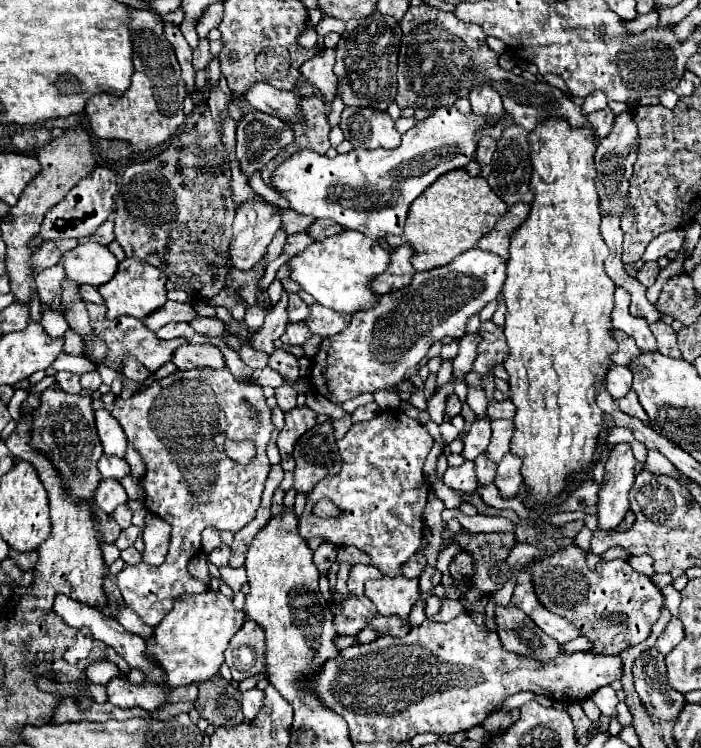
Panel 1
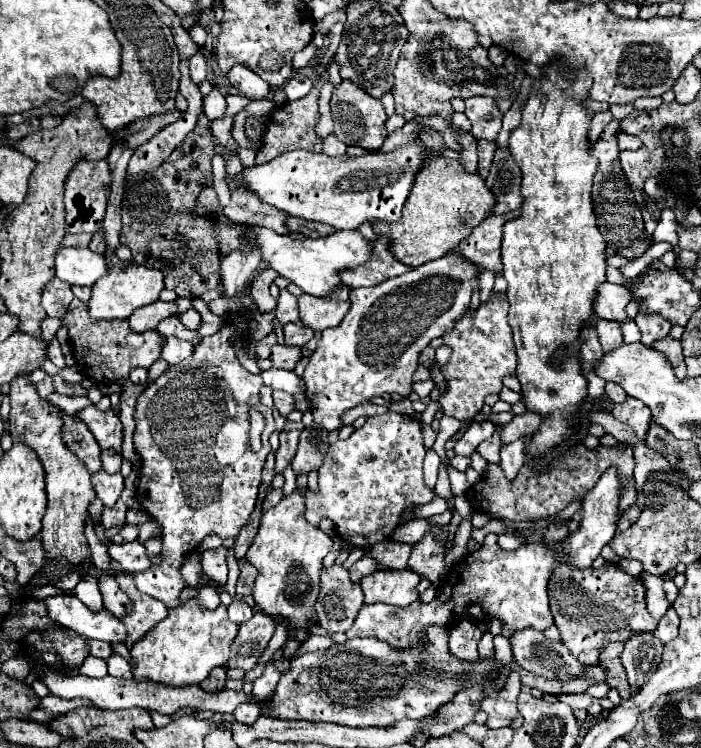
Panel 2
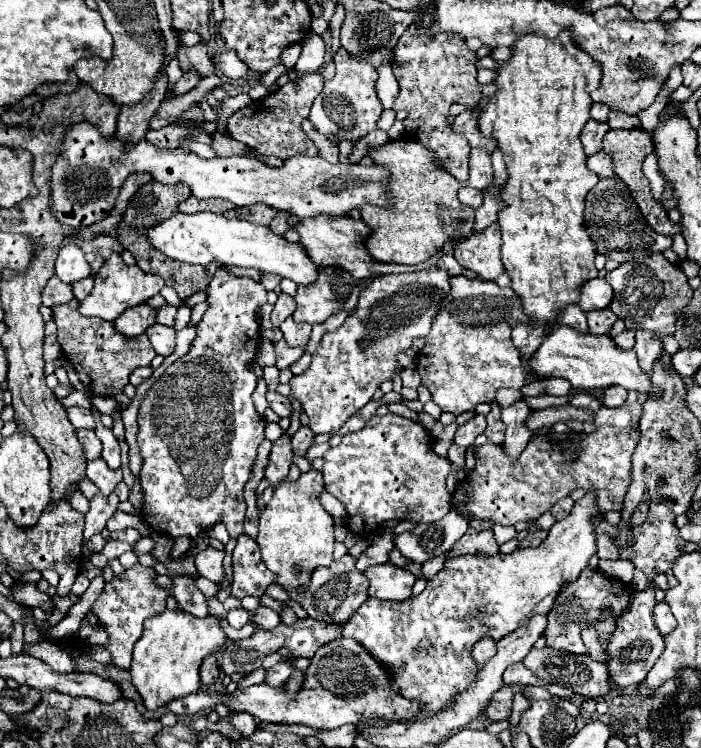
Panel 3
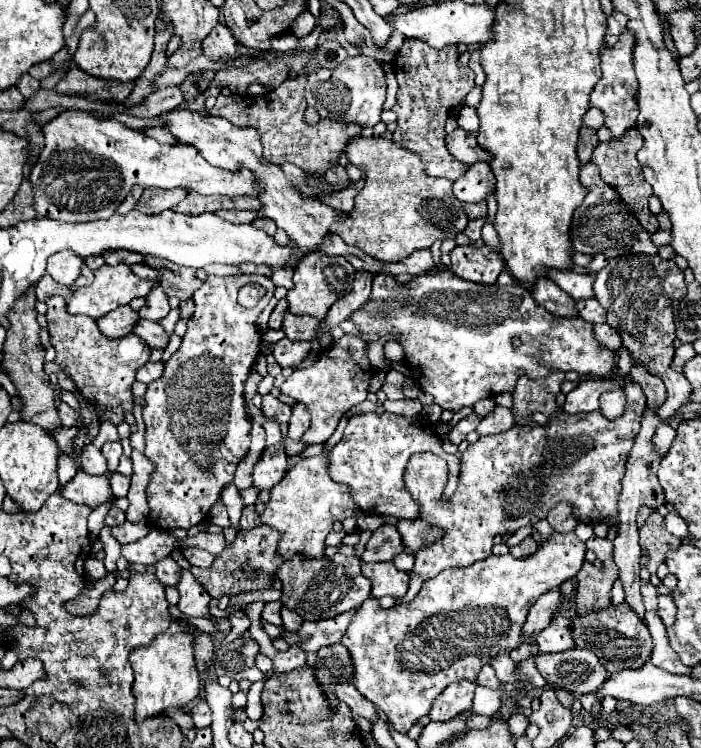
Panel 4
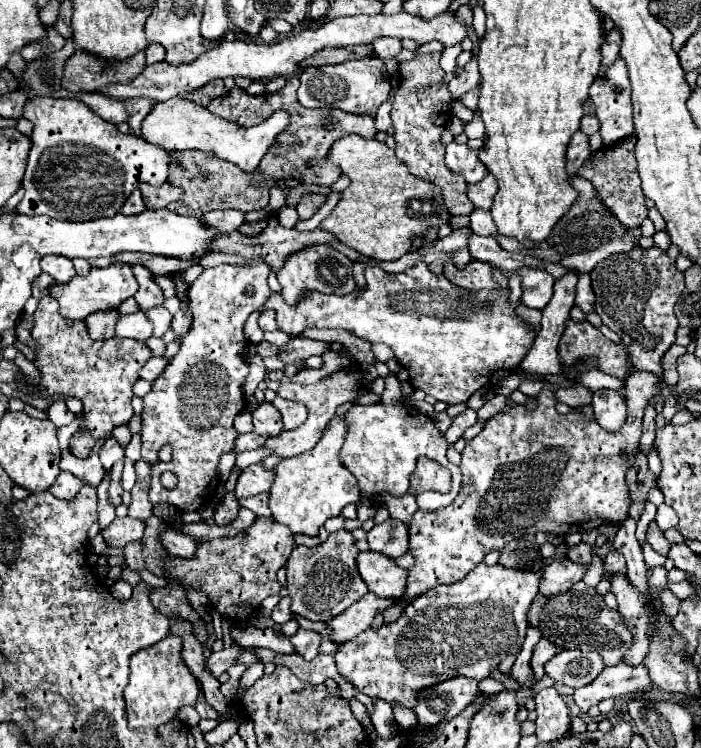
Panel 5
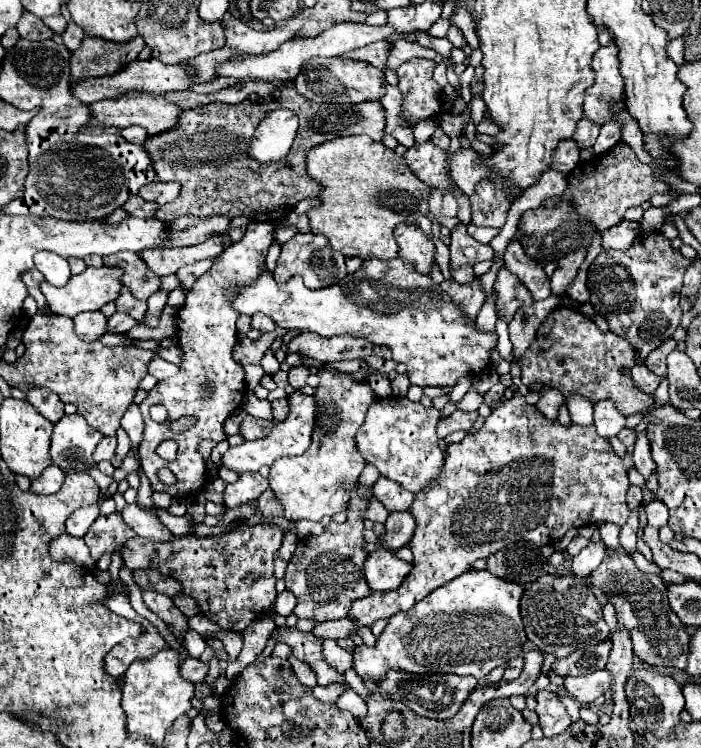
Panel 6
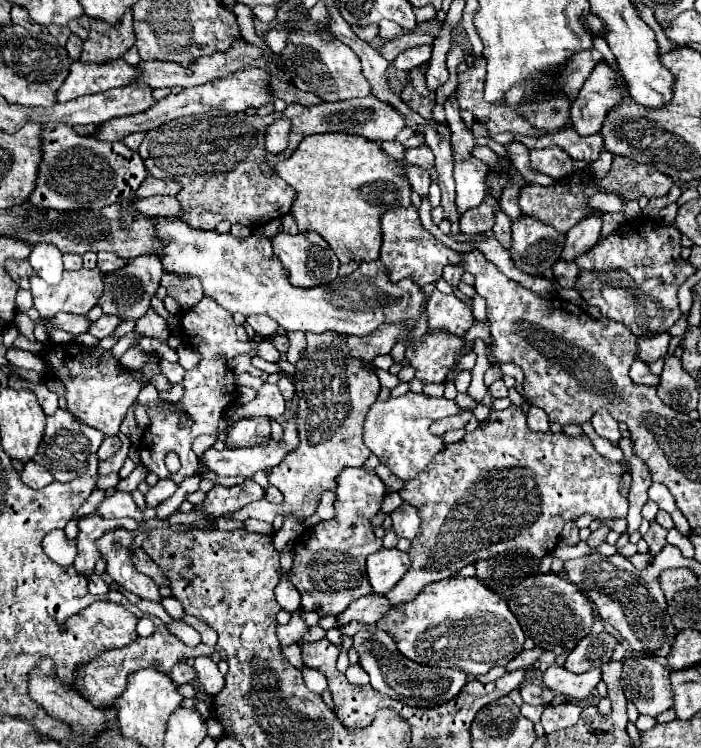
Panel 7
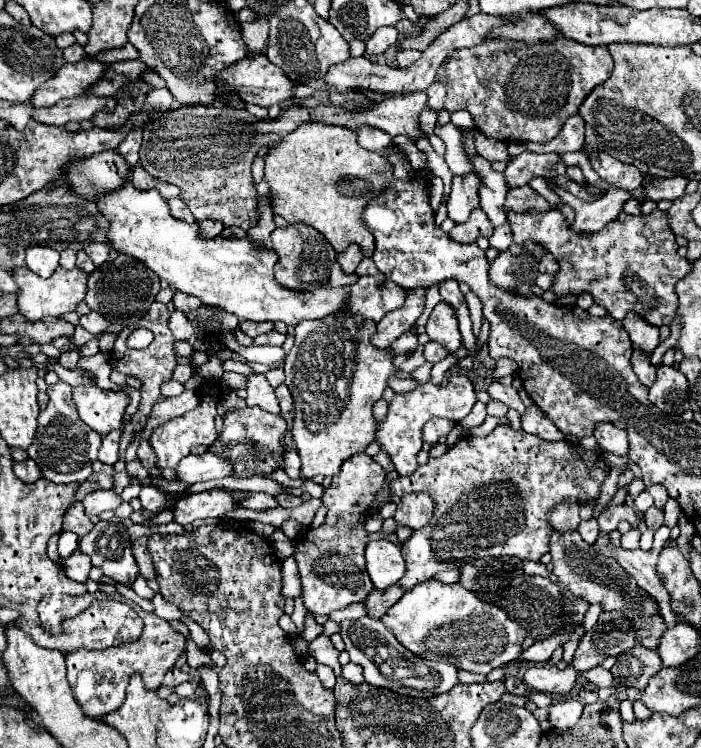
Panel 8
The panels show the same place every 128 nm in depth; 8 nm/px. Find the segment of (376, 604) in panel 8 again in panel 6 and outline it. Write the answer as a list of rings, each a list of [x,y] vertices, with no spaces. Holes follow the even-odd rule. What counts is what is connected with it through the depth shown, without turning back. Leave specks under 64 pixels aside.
[[[346,616],[346,618],[340,618],[340,620],[328,620],[328,622],[320,622],[316,624],[316,628],[312,630],[316,636],[320,636],[322,640],[324,638],[334,638],[334,640],[340,640],[340,638],[348,638],[352,632],[356,632],[356,620],[352,620],[352,616]]]

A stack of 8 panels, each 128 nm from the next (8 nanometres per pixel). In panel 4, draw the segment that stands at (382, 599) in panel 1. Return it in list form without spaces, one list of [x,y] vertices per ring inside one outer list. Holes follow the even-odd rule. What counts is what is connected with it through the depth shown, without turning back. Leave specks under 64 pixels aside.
[[[362,562],[362,574],[372,582],[374,598],[402,598],[408,590],[410,574],[398,570],[392,562]]]

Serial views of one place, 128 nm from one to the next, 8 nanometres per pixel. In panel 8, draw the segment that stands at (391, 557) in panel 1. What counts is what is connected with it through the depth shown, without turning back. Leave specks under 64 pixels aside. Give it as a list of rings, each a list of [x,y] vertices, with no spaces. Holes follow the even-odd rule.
[[[452,370],[446,378],[446,384],[436,386],[436,384],[428,382],[428,384],[418,386],[414,392],[396,394],[394,400],[390,402],[386,422],[378,424],[378,428],[376,428],[376,440],[380,442],[380,448],[390,454],[398,474],[408,476],[418,468],[416,454],[422,448],[422,426],[426,424],[426,420],[440,416],[440,418],[460,422],[462,418],[466,418],[470,414],[474,402],[476,402],[476,392],[474,392],[472,380],[464,372]]]

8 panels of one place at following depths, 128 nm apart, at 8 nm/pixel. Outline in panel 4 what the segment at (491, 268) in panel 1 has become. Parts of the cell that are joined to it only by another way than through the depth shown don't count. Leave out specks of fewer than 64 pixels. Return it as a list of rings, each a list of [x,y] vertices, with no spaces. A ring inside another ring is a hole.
[[[346,334],[340,342],[334,342],[328,350],[320,352],[320,358],[314,366],[306,370],[294,370],[292,376],[280,386],[280,392],[298,402],[304,402],[312,414],[310,428],[304,432],[302,440],[306,444],[324,444],[336,430],[336,424],[344,412],[366,400],[372,374],[374,368],[366,358],[366,340],[352,334]]]

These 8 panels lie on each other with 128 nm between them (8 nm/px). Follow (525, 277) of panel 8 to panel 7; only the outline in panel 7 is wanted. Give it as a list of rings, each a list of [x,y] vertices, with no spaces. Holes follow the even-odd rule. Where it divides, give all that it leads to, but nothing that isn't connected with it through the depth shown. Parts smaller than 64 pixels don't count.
[[[522,216],[512,222],[510,258],[526,274],[542,274],[556,262],[564,248],[564,236],[550,224]]]

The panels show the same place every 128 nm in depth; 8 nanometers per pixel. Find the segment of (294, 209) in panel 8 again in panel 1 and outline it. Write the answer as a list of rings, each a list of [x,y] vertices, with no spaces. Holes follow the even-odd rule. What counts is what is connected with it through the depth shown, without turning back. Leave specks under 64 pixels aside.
[[[464,168],[450,170],[442,174],[434,184],[430,184],[410,206],[404,232],[400,236],[386,234],[390,246],[410,244],[414,248],[412,266],[418,272],[432,270],[452,262],[458,254],[476,246],[476,242],[490,232],[496,220],[508,210],[508,206],[492,192],[486,178],[472,178]]]

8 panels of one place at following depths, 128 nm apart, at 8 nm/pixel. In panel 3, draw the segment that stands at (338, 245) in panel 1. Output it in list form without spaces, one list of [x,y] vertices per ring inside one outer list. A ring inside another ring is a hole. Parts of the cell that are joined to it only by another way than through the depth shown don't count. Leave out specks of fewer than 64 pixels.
[[[196,212],[196,214],[174,214],[154,226],[132,226],[140,236],[146,236],[150,246],[162,252],[168,258],[186,262],[186,264],[230,264],[256,268],[260,272],[280,274],[294,280],[296,284],[312,284],[316,280],[316,264],[304,252],[300,244],[290,244],[282,236],[276,236],[268,226],[258,226],[238,218],[224,218],[214,212]]]

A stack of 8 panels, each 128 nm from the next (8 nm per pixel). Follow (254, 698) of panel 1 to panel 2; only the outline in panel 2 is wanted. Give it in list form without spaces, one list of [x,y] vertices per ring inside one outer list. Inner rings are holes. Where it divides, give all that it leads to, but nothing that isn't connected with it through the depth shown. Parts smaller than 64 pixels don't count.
[[[240,704],[240,708],[234,710],[234,718],[236,722],[242,722],[242,724],[254,724],[258,720],[260,712],[256,708],[256,704]]]

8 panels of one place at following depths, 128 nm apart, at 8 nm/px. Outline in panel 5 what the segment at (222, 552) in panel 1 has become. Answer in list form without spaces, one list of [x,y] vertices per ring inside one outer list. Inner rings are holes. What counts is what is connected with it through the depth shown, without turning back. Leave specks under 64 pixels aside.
[[[166,530],[158,536],[160,544],[168,550],[168,554],[172,556],[180,556],[180,558],[188,558],[188,556],[194,556],[196,552],[196,542],[176,530]]]

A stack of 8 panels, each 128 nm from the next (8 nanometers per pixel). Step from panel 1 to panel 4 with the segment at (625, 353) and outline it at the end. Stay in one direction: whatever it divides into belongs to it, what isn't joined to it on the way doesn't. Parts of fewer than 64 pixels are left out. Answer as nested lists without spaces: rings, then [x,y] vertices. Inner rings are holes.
[[[596,298],[578,300],[578,302],[576,302],[576,310],[578,310],[578,316],[584,318],[586,322],[590,322],[590,324],[600,324],[600,322],[604,322],[604,308],[598,304]]]

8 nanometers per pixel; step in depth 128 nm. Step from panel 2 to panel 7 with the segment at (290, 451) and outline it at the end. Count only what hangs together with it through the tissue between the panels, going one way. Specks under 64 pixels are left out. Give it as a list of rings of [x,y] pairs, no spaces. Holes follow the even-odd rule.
[[[246,480],[244,484],[232,486],[232,488],[216,484],[206,494],[200,508],[208,520],[216,520],[216,518],[232,514],[256,500],[264,500],[264,488],[260,488],[254,480]]]

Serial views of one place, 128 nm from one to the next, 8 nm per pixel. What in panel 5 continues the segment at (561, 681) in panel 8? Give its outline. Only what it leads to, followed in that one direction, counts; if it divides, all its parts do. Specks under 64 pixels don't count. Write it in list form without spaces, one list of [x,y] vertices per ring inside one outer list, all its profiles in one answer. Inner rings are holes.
[[[608,666],[604,668],[598,678],[582,688],[574,690],[574,702],[582,712],[588,712],[592,706],[596,706],[602,698],[616,698],[616,696],[638,696],[644,694],[650,688],[652,680],[646,672],[646,668],[640,666]]]

